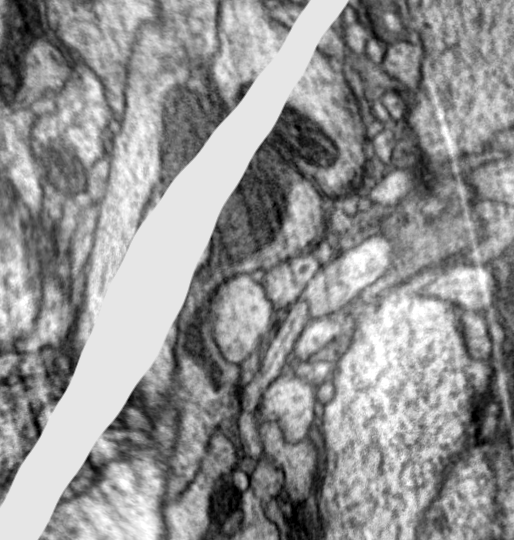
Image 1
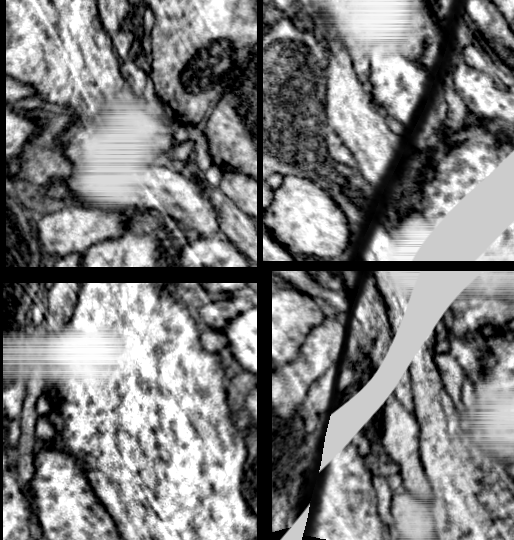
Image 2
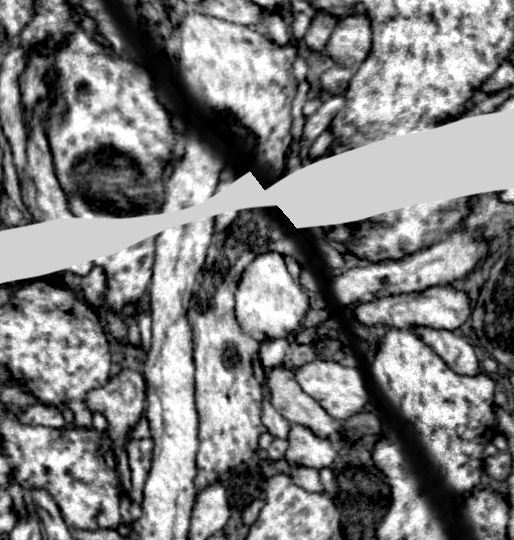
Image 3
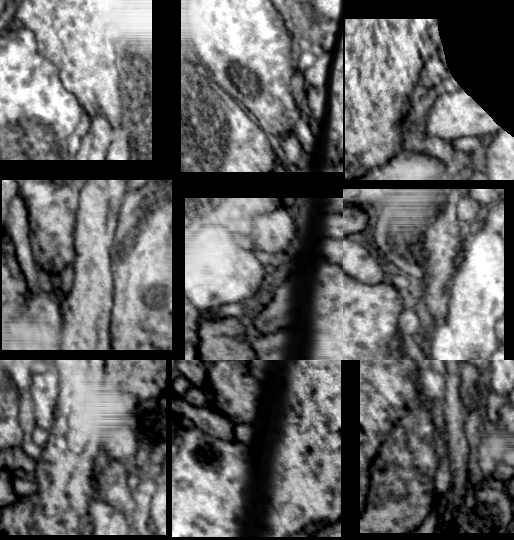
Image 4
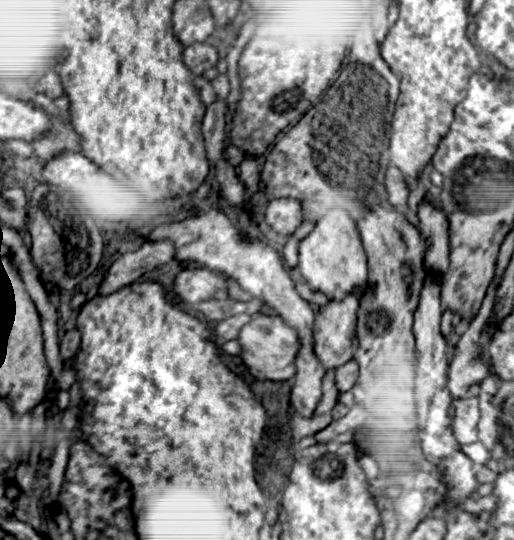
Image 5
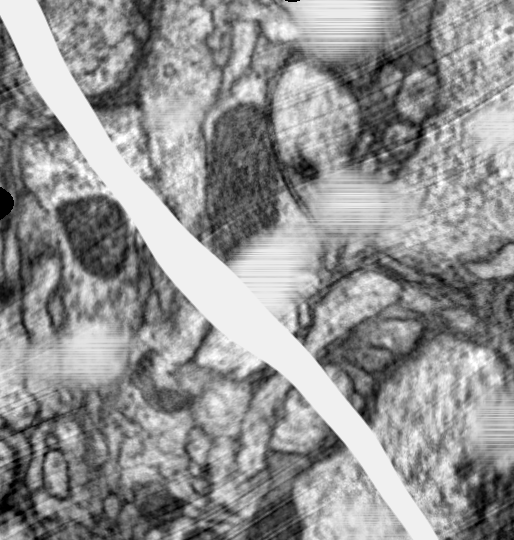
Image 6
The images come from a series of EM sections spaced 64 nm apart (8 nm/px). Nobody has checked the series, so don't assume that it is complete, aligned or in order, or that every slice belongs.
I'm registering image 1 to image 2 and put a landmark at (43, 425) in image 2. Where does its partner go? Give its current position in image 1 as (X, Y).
(488, 429)

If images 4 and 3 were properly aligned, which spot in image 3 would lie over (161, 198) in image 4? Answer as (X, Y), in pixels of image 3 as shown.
(241, 244)

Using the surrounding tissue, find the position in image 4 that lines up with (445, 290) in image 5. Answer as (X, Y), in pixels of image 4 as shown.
(74, 259)

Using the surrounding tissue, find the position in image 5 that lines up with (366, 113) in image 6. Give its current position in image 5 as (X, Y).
(241, 38)

